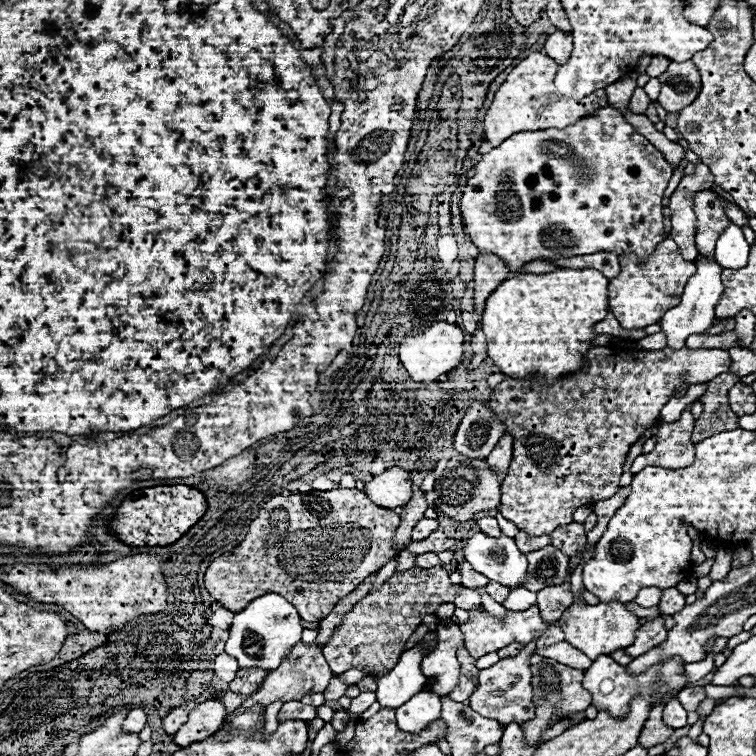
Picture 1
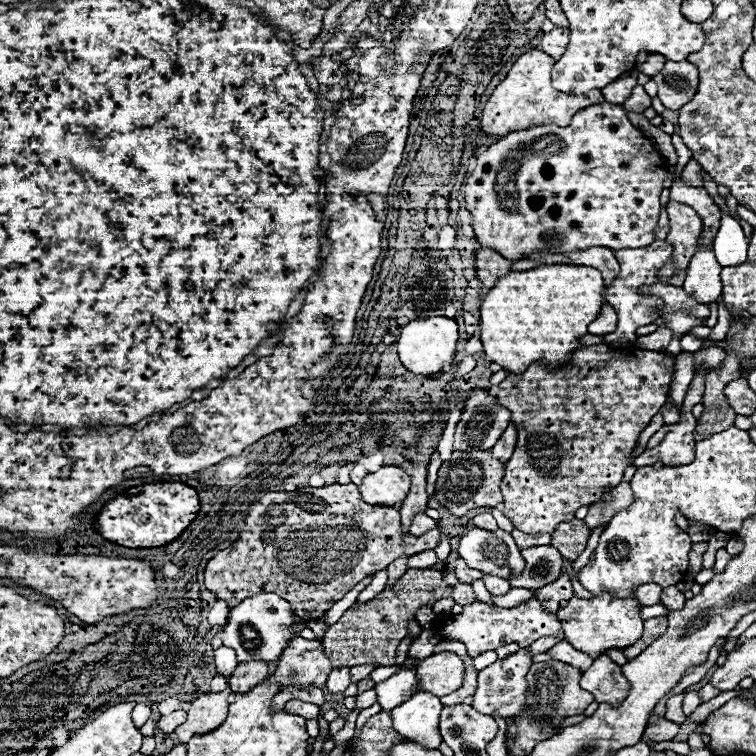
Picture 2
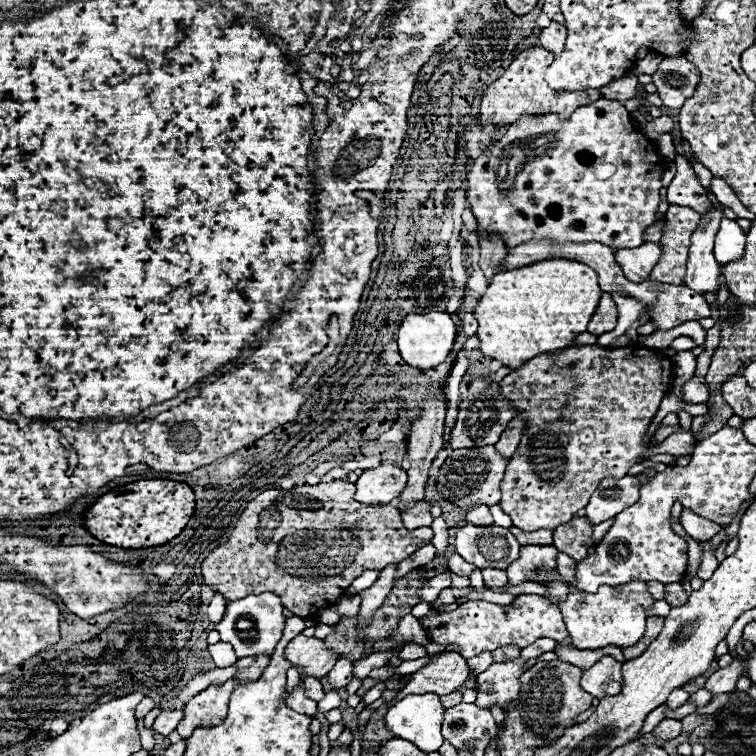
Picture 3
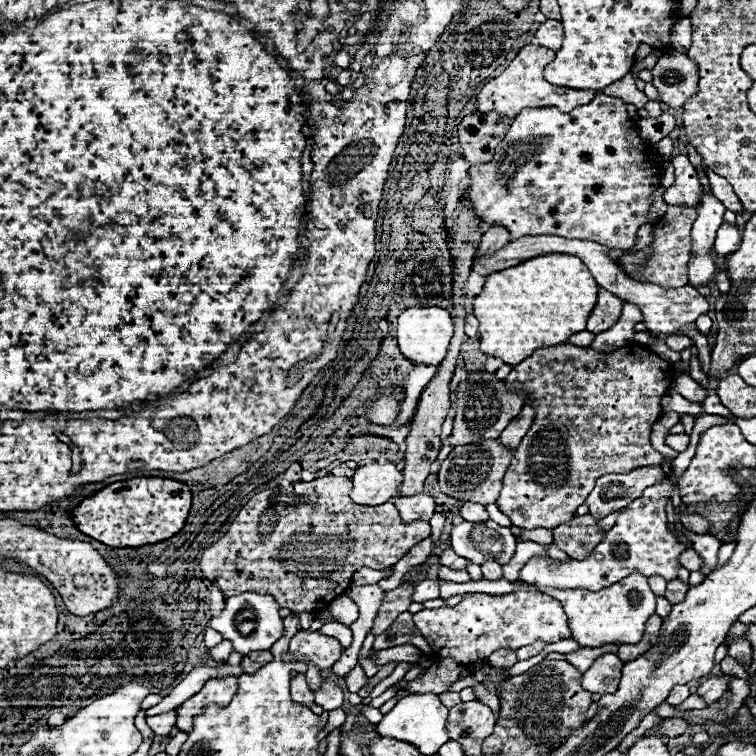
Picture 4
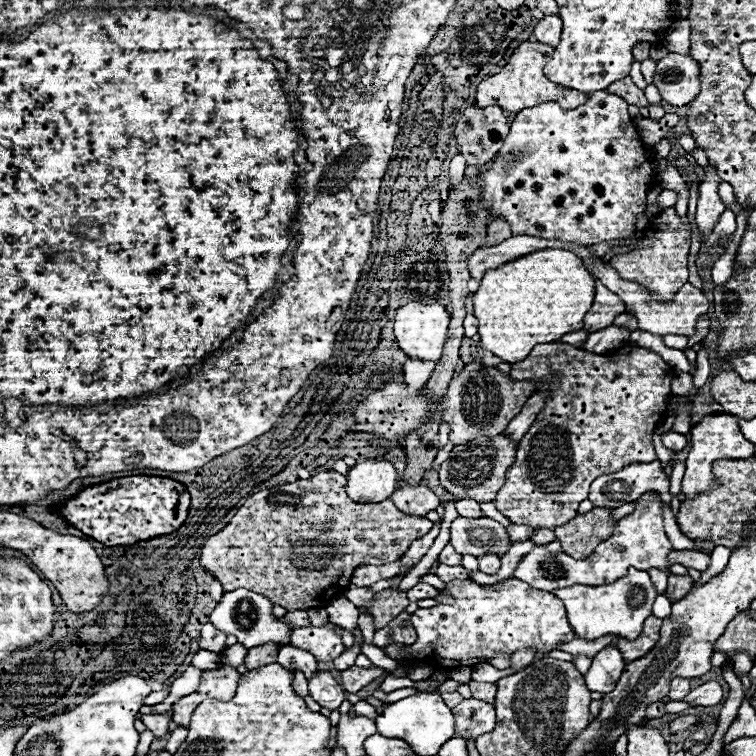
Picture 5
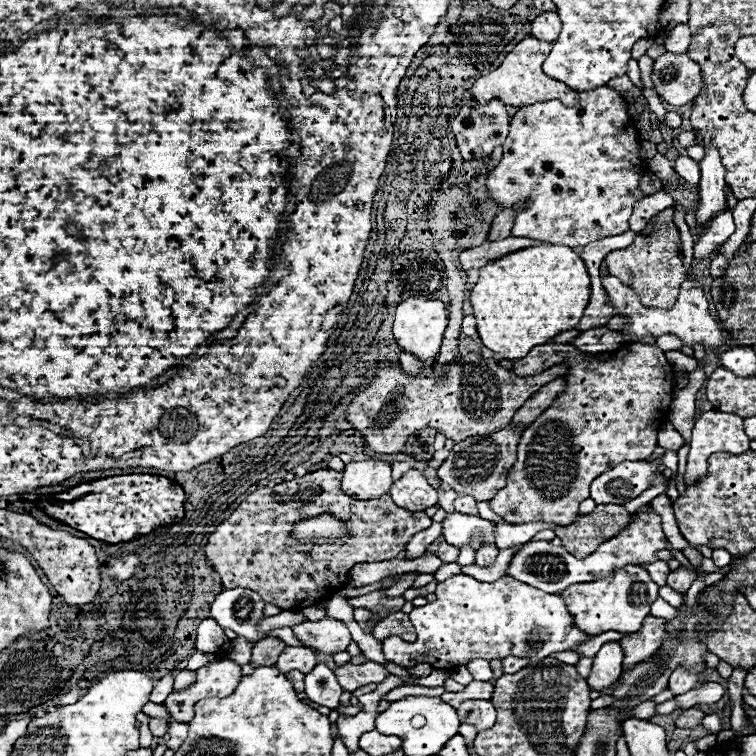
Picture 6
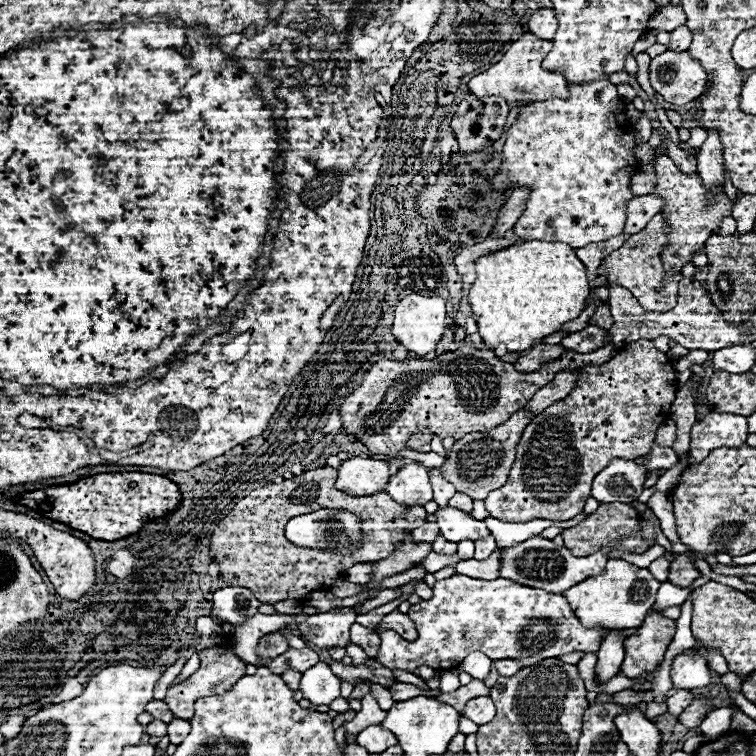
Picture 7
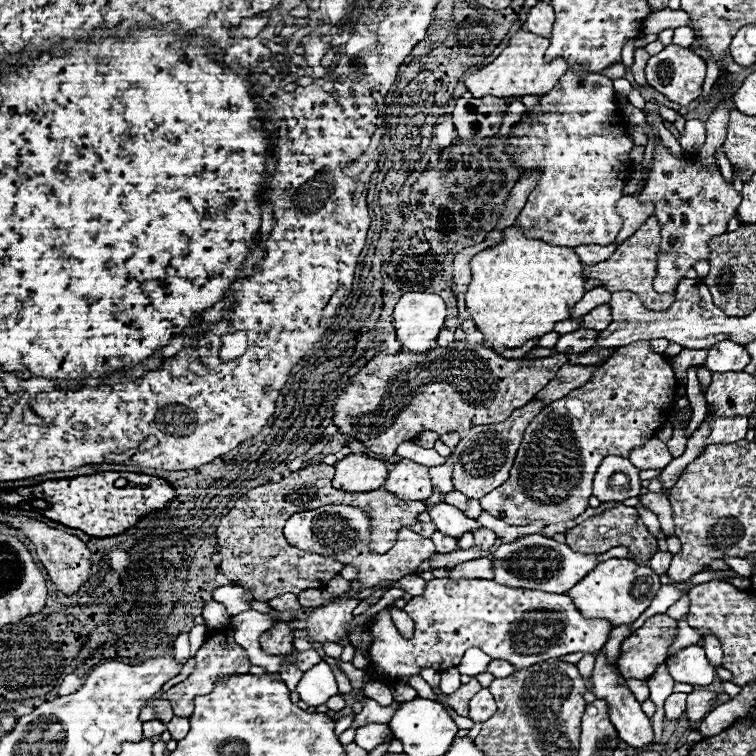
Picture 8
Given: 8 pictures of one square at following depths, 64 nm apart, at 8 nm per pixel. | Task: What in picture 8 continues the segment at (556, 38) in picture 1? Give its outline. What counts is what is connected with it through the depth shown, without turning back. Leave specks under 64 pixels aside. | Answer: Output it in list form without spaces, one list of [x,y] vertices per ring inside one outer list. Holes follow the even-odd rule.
[[[536,4],[528,12],[528,20],[524,22],[524,28],[536,36],[550,38],[554,28],[554,10],[550,4]]]

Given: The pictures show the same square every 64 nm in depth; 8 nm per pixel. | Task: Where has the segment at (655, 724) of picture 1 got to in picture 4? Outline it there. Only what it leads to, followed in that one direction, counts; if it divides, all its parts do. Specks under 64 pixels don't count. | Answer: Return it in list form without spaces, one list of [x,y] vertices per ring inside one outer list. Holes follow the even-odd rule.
[[[666,718],[666,720],[662,722],[662,726],[660,726],[660,734],[674,738],[674,736],[684,734],[686,726],[688,726],[688,722],[682,720],[682,718]]]

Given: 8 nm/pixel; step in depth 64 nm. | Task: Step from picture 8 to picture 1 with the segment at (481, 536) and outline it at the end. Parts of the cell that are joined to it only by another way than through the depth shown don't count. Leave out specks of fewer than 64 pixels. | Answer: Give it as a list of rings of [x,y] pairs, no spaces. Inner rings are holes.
[[[490,582],[490,586],[488,586],[488,590],[486,590],[498,604],[504,604],[504,600],[508,598],[508,594],[510,594],[510,590],[508,588],[504,588],[502,584],[496,584],[496,582]]]

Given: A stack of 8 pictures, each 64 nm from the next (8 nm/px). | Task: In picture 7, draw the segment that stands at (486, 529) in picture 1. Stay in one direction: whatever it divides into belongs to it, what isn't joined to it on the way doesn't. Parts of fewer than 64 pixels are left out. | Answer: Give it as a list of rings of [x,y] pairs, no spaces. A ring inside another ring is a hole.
[[[456,492],[456,494],[454,494],[454,498],[450,500],[450,506],[452,506],[452,508],[460,508],[460,510],[464,510],[464,512],[468,512],[468,514],[470,514],[470,512],[472,512],[472,508],[474,508],[474,506],[472,506],[472,502],[474,502],[474,500],[472,500],[470,496]]]

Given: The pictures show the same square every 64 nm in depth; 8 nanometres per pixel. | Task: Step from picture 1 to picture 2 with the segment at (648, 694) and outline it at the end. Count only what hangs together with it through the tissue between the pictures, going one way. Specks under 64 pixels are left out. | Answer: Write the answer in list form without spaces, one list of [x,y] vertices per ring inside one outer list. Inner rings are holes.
[[[606,654],[598,656],[594,664],[588,670],[584,670],[580,686],[586,692],[594,694],[594,700],[598,704],[610,704],[614,708],[626,700],[632,688],[626,676],[622,674],[622,668],[616,662],[612,662]]]

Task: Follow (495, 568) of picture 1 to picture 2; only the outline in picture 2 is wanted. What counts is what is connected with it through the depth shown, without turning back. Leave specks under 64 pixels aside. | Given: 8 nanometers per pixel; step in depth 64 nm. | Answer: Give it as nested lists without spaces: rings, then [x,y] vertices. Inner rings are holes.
[[[472,528],[462,536],[458,552],[470,568],[482,574],[510,580],[524,570],[524,558],[514,538],[504,530],[486,532],[482,528]]]

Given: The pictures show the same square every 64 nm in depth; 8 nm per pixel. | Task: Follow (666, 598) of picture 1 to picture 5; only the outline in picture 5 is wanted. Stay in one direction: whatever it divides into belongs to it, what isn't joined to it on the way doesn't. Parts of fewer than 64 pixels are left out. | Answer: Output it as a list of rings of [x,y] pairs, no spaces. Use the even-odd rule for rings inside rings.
[[[668,576],[668,590],[666,590],[666,596],[670,600],[680,600],[684,598],[684,594],[688,592],[688,588],[692,588],[692,580],[690,576]]]

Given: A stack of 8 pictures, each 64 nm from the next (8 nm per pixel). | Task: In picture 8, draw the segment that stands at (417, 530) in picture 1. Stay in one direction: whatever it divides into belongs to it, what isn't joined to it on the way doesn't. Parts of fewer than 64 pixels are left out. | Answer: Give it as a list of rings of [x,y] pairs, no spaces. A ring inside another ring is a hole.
[[[400,460],[388,474],[384,488],[402,500],[428,500],[432,496],[432,484],[428,468],[414,464],[412,460]]]

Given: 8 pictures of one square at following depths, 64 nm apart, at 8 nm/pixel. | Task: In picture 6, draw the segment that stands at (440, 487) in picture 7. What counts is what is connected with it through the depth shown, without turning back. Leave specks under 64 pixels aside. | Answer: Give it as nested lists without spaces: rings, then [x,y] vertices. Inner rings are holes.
[[[442,484],[442,488],[438,490],[438,506],[442,506],[450,514],[450,512],[454,512],[452,500],[456,500],[456,492],[452,492],[452,488]]]

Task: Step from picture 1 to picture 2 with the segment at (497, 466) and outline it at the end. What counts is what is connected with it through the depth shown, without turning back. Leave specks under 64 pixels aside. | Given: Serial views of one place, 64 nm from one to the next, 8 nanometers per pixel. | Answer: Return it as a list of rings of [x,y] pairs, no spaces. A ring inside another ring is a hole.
[[[510,424],[506,428],[506,432],[502,434],[502,438],[496,442],[496,446],[490,452],[492,452],[492,456],[496,460],[500,460],[502,464],[506,464],[510,460],[512,452],[514,452],[514,444],[516,444],[516,428],[514,428],[514,424]]]

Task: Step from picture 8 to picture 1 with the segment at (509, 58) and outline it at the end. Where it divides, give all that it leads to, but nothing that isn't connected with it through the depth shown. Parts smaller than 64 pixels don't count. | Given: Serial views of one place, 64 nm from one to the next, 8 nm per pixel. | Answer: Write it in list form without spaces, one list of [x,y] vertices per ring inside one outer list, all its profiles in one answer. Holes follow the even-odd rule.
[[[532,52],[528,58],[520,60],[520,64],[512,68],[506,82],[496,92],[494,102],[488,108],[484,118],[486,140],[492,144],[492,148],[500,146],[514,132],[534,132],[534,130],[548,130],[548,128],[564,130],[576,124],[578,120],[582,120],[584,116],[592,116],[600,108],[608,106],[608,98],[604,90],[592,92],[592,96],[580,100],[558,94],[558,90],[554,88],[556,72],[558,72],[558,64],[542,52]]]

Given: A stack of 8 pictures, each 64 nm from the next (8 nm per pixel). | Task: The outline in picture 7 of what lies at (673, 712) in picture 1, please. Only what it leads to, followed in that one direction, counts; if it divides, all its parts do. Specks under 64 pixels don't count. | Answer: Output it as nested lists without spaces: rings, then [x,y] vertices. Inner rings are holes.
[[[696,652],[694,656],[680,654],[672,662],[672,684],[678,690],[694,690],[710,684],[710,672],[706,660]]]

